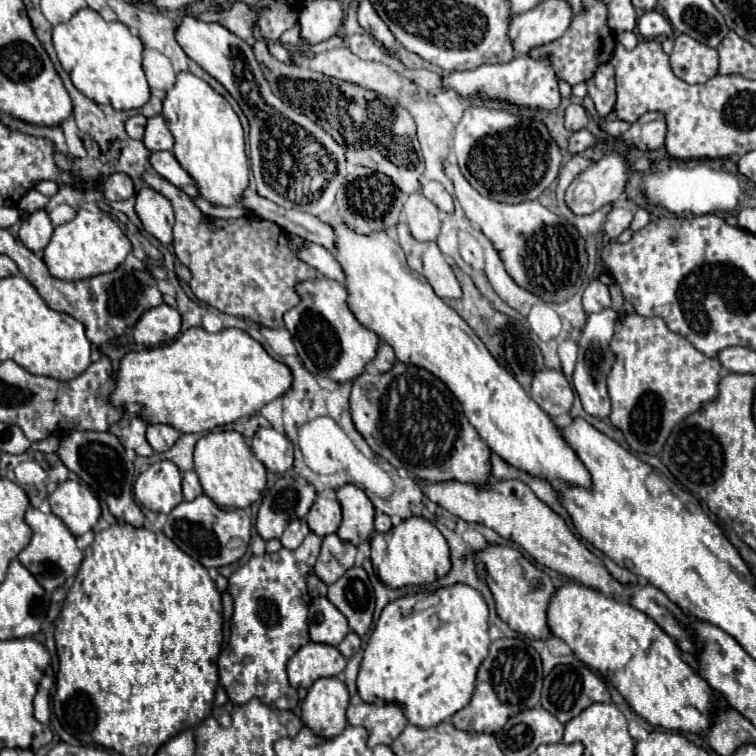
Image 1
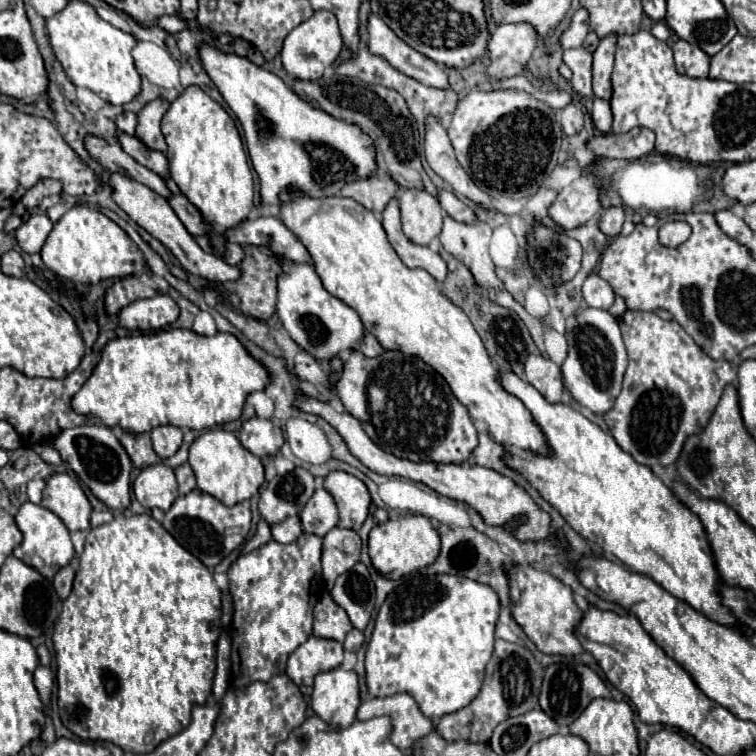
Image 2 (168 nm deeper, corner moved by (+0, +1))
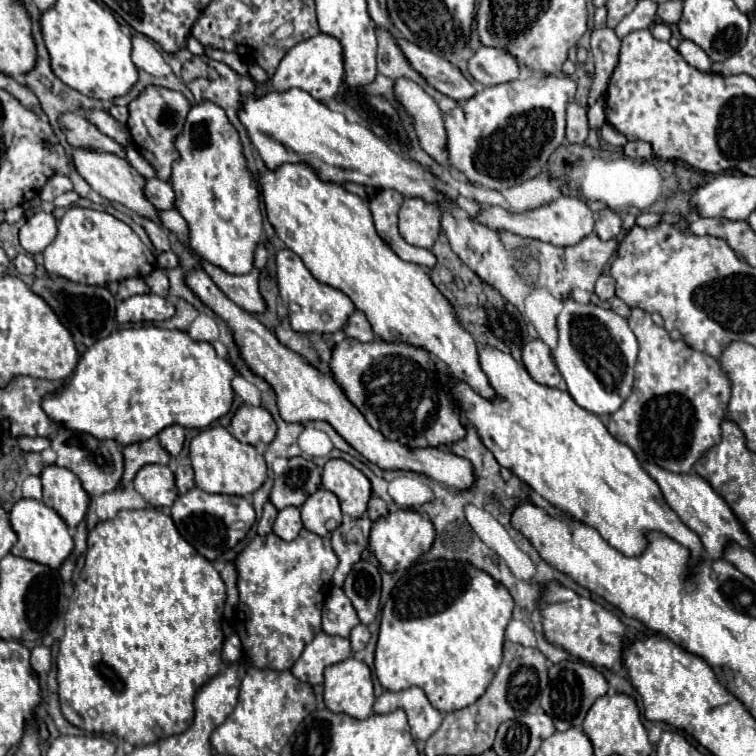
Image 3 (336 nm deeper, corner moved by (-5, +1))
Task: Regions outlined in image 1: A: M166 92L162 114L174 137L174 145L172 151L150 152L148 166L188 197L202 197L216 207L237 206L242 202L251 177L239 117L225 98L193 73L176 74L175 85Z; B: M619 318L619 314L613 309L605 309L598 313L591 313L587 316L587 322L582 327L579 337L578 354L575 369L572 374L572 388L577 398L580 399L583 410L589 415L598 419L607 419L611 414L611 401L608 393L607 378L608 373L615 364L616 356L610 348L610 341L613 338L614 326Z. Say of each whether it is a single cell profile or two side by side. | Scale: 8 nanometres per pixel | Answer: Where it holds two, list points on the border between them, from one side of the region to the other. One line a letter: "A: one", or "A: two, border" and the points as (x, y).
A: two, border (172, 151), (178, 164), (194, 182), (198, 196)
B: one

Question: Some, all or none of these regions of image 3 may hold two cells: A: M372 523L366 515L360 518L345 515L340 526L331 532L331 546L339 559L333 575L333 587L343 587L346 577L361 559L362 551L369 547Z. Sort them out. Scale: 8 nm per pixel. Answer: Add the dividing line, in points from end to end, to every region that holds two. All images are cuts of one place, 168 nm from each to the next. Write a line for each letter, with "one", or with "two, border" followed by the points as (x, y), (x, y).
A: one

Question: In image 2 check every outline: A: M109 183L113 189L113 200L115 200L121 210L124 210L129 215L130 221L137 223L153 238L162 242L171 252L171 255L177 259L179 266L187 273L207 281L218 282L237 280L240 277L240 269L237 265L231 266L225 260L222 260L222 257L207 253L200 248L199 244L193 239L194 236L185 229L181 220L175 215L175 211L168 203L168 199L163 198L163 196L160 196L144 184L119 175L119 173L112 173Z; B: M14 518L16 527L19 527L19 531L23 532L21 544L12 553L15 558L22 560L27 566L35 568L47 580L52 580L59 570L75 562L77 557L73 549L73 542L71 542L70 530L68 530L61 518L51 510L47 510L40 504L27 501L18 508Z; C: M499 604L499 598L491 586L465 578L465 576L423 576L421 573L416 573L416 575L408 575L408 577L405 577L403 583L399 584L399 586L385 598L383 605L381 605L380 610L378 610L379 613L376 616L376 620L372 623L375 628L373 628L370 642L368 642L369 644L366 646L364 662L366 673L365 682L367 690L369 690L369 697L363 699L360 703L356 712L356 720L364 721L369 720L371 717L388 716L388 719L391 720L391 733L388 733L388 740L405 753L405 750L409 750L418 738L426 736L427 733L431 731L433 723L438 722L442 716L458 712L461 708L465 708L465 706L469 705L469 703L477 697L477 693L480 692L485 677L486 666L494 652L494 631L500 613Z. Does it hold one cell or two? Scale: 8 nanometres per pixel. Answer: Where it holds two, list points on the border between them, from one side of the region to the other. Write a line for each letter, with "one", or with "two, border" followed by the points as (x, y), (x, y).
A: one
B: one
C: two, border (368, 697), (386, 696), (395, 692), (408, 693), (418, 705), (420, 711), (433, 722)

